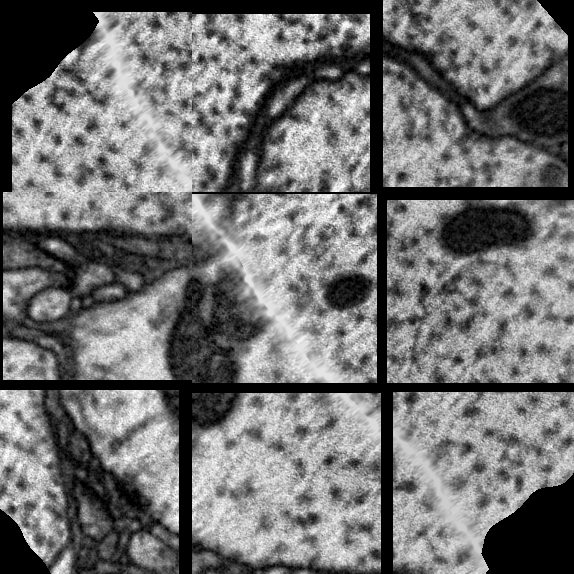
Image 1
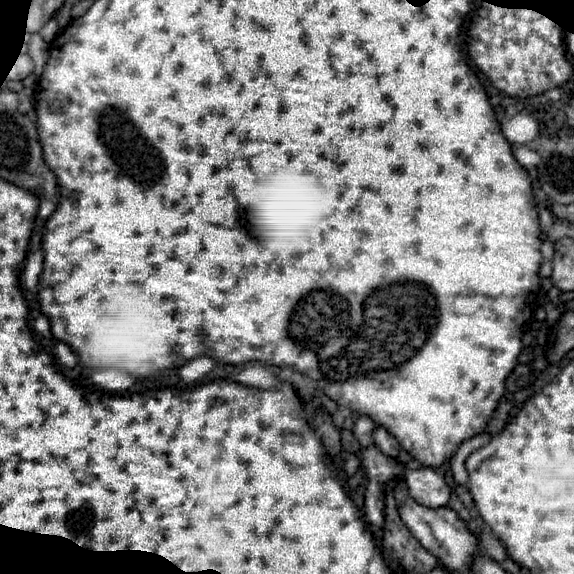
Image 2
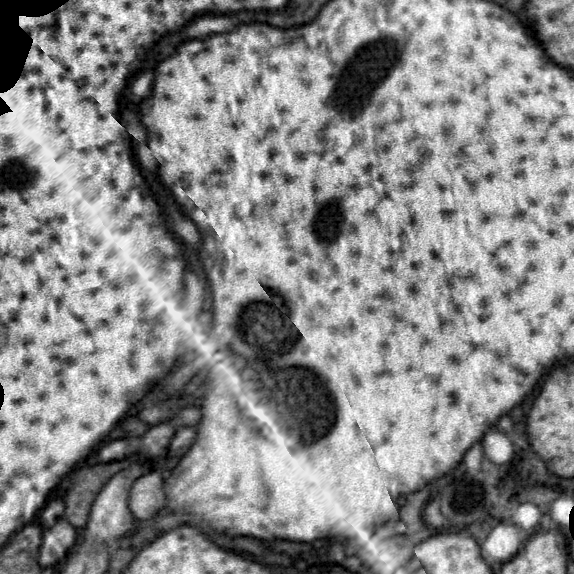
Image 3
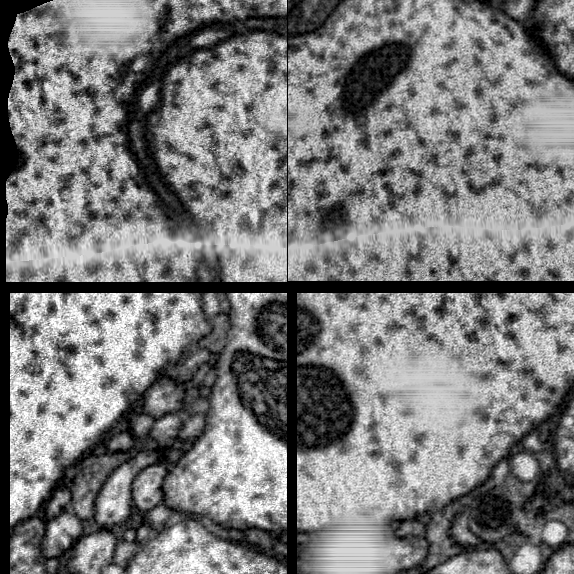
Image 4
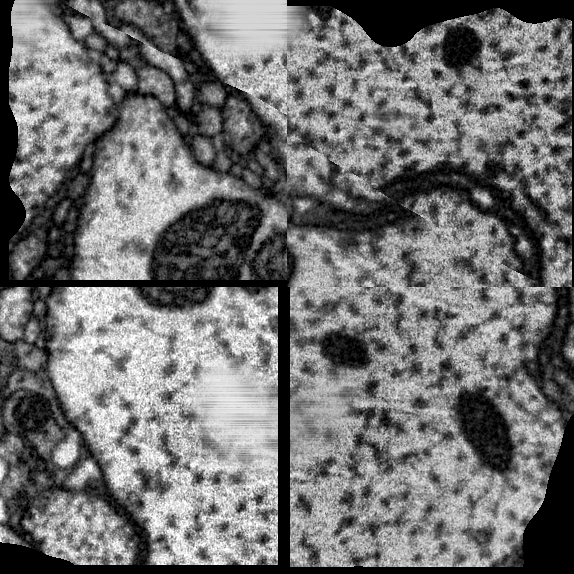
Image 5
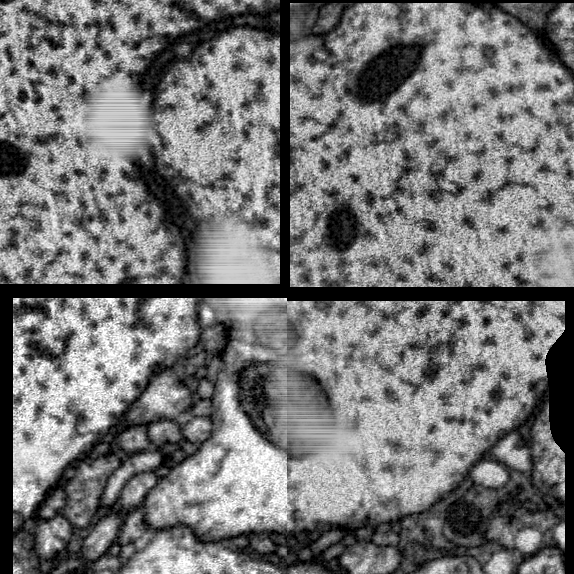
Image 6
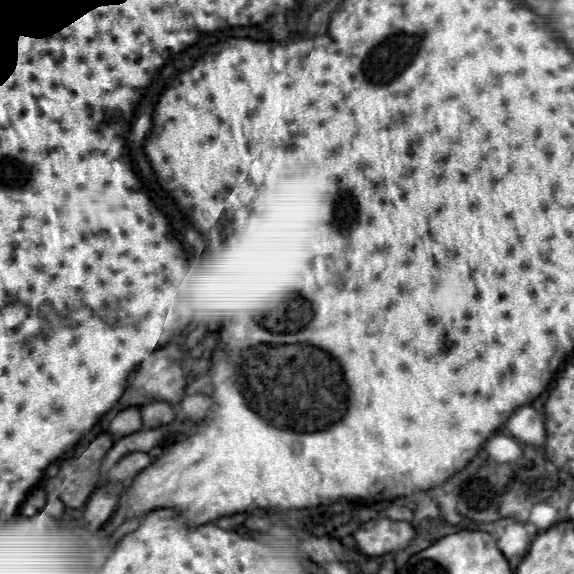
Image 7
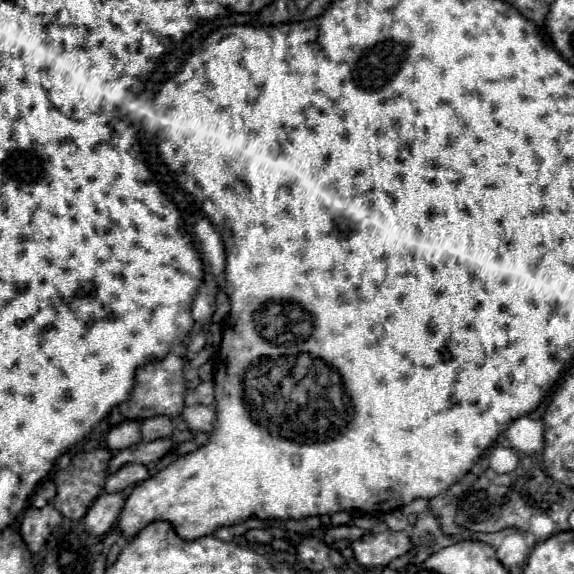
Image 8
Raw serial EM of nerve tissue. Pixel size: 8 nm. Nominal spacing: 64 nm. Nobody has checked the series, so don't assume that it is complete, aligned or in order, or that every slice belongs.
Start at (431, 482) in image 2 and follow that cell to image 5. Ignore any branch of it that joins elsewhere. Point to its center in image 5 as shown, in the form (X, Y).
(155, 82)

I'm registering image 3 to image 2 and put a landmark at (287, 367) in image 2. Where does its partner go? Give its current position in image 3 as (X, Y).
(212, 315)

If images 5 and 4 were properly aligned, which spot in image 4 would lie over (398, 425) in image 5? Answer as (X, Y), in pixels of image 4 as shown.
(393, 154)

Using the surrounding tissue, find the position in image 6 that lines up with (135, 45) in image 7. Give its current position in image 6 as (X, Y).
(134, 31)

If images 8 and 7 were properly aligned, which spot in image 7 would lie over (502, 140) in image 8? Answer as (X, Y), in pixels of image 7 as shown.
(513, 132)

